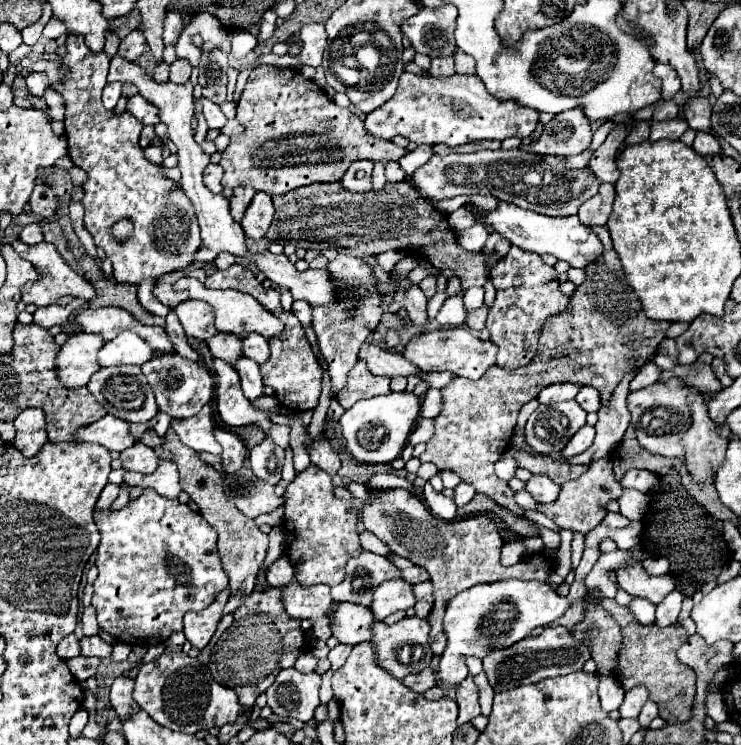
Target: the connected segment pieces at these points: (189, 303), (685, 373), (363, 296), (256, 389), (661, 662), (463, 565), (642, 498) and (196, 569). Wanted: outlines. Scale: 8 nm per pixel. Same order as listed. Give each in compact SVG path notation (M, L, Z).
M185 300L185 302L179 302L173 308L173 312L177 314L187 336L207 340L217 334L213 324L213 310L209 304L197 302L197 300Z
M677 364L673 370L661 370L659 382L665 382L667 378L679 378L685 380L689 386L695 386L697 390L701 390L707 396L713 396L715 392L719 392L723 386L721 382L713 376L713 370L709 364Z
M339 254L333 262L327 264L327 270L331 272L331 278L337 286L339 304L335 308L323 308L323 306L313 308L313 330L317 334L321 354L329 364L333 398L337 398L339 390L345 386L349 370L357 362L359 346L379 324L383 310L381 310L381 292L375 288L375 278L371 276L371 268L361 258Z
M239 356L239 360L233 364L233 368L237 368L237 374L241 378L241 388L243 388L245 398L249 398L249 400L259 398L263 394L259 364L249 360L247 356Z
M597 598L603 608L607 608L613 620L621 626L623 642L619 648L619 666L615 678L623 686L623 690L631 690L635 686L645 686L649 690L649 698L659 706L659 716L667 724L689 720L689 712L695 698L695 672L693 668L681 664L677 660L677 650L683 642L687 642L687 632L681 624L673 624L667 628L659 628L657 624L641 626L627 606L619 606L615 600Z
M393 488L393 490L367 490L367 498L363 500L361 510L361 522L363 526L373 532L393 554L399 554L407 560L411 560L417 566L423 566L433 584L433 608L427 616L427 622L431 624L429 632L429 646L435 656L441 656L445 650L445 634L441 628L441 620L445 614L445 608L451 598L455 598L459 592L483 584L483 582L497 582L505 578L519 578L519 580L541 580L545 582L551 574L553 562L541 554L525 556L521 562L517 562L511 568L501 566L499 554L503 540L487 516L471 516L471 518L457 518L457 520L441 520L433 516L427 506L415 498L405 488Z
M623 488L623 496L619 496L617 502L619 502L619 508L621 508L623 516L627 516L629 520L641 520L645 510L647 510L649 500L643 492Z
M145 488L143 494L137 498L137 500L129 500L127 506L119 508L119 510L95 510L95 524L99 528L99 534L101 534L101 544L97 548L97 556L95 556L95 566L99 570L99 576L93 584L95 588L95 594L93 594L93 606L97 610L97 620L99 620L99 626L109 632L115 640L119 642L125 642L125 644L161 644L165 642L173 632L177 630L183 630L183 614L187 610L203 610L205 606L209 606L209 602L215 600L215 596L227 588L227 576L221 568L221 560L219 560L219 554L217 554L217 532L207 524L207 520L199 514L199 512L193 512L187 504L179 504L179 500L169 500L169 498L163 498L161 494L157 494L155 490L151 488Z

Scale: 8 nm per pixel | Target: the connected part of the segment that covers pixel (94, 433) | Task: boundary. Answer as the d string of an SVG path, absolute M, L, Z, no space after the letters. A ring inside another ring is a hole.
M107 414L101 420L89 424L87 428L77 428L73 434L73 442L99 442L107 450L125 450L129 444L135 442L135 438L129 436L127 422Z

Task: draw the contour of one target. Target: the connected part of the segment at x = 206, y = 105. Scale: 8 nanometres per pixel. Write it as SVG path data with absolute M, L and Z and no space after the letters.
M201 98L199 100L201 102L201 106L203 106L203 116L205 116L205 120L207 120L207 126L209 128L223 128L223 124L227 122L227 118L225 118L225 114L221 112L221 108L217 106L217 104L213 104L211 100L207 100L207 98Z

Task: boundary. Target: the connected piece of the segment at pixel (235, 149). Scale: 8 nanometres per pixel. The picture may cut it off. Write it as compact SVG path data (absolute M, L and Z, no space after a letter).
M257 66L251 70L245 90L237 102L235 120L243 126L241 134L231 136L229 146L221 154L223 172L223 188L237 186L253 186L259 192L267 194L287 194L293 188L315 184L315 182L339 182L347 168L355 160L399 160L407 150L395 146L389 140L377 140L363 128L363 118L349 108L339 108L323 88L319 88L313 80L305 80L301 72L291 68L275 68L275 66Z

